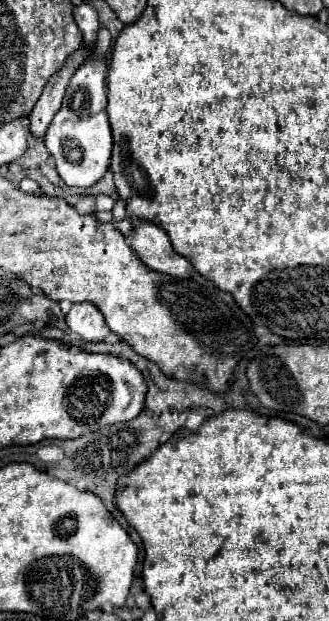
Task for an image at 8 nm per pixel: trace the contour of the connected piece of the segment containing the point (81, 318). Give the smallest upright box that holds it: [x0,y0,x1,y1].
[65,302,111,342]

